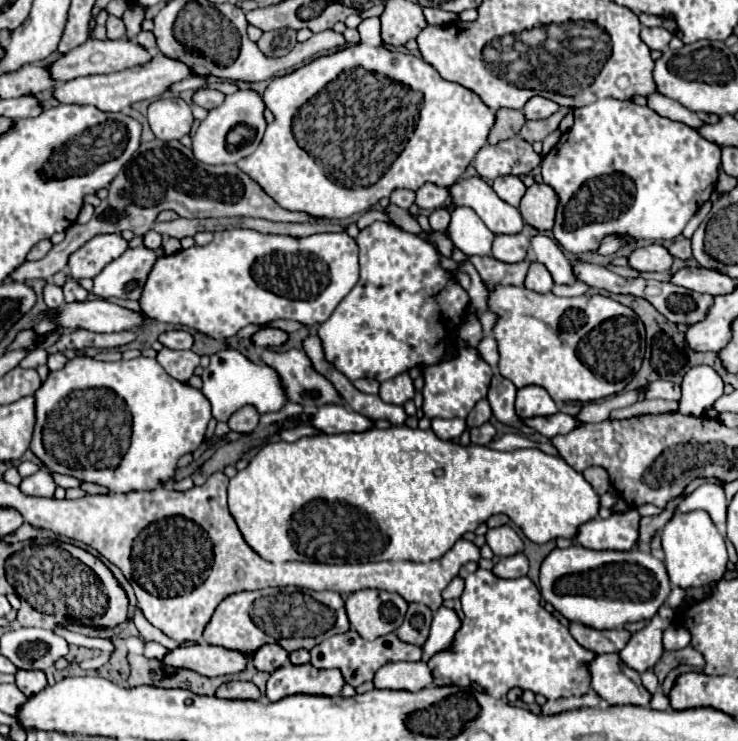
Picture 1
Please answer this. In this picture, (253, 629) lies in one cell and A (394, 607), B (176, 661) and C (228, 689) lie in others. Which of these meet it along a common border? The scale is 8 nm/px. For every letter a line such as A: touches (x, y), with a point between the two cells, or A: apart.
A: touches (346, 612)
B: touches (226, 648)
C: apart

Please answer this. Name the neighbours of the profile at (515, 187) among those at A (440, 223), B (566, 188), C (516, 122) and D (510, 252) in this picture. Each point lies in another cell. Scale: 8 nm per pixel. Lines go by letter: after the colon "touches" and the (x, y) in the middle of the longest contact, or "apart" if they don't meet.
A: apart
B: apart
C: apart
D: apart

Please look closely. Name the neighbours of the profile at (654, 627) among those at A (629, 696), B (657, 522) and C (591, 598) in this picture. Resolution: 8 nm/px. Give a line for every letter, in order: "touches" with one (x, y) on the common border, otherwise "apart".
A: touches (626, 664)
B: apart
C: touches (656, 613)

